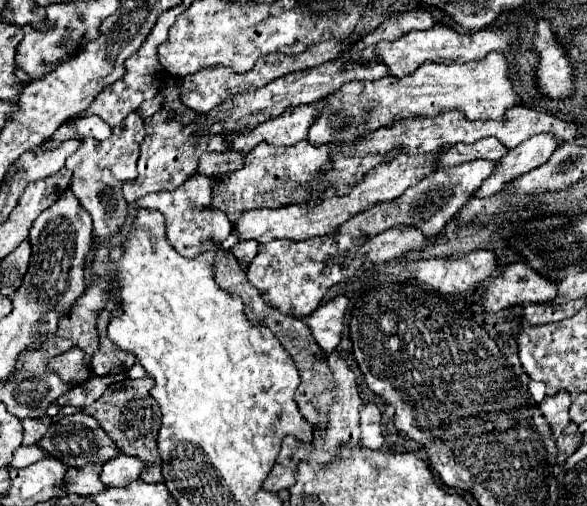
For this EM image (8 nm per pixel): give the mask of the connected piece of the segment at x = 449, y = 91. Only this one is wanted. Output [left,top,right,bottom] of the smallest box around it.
[308,52,520,146]

